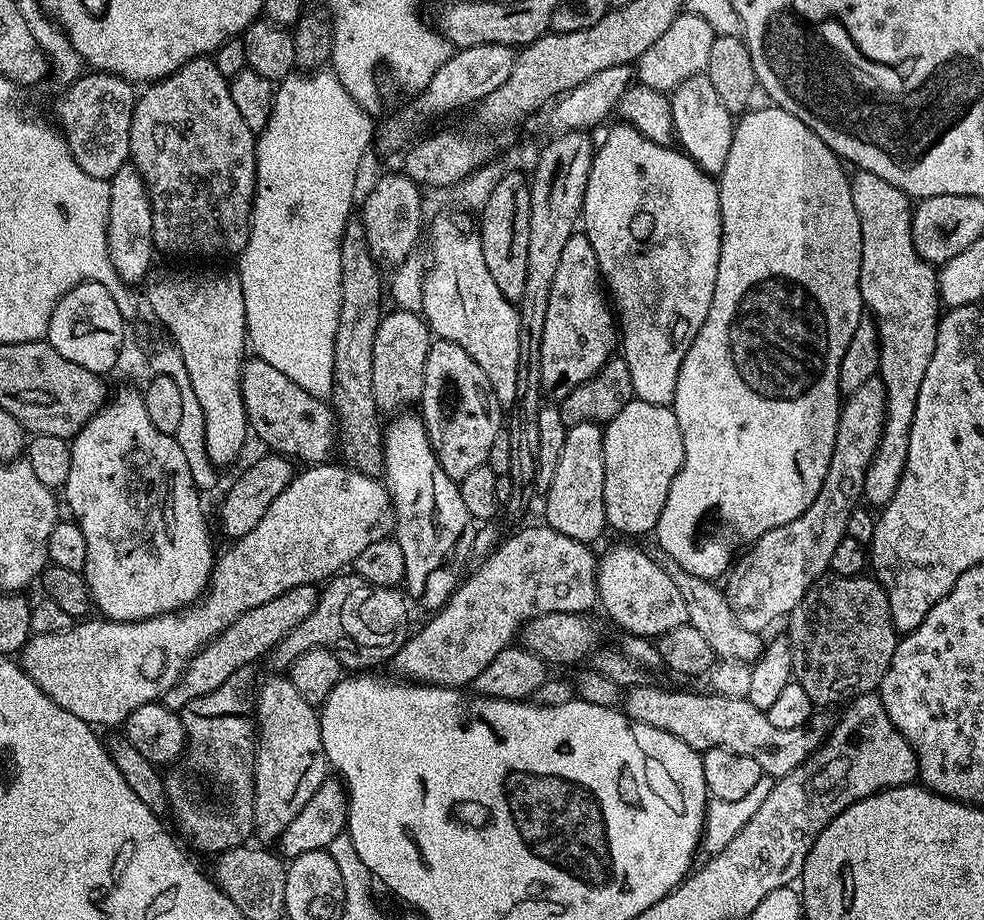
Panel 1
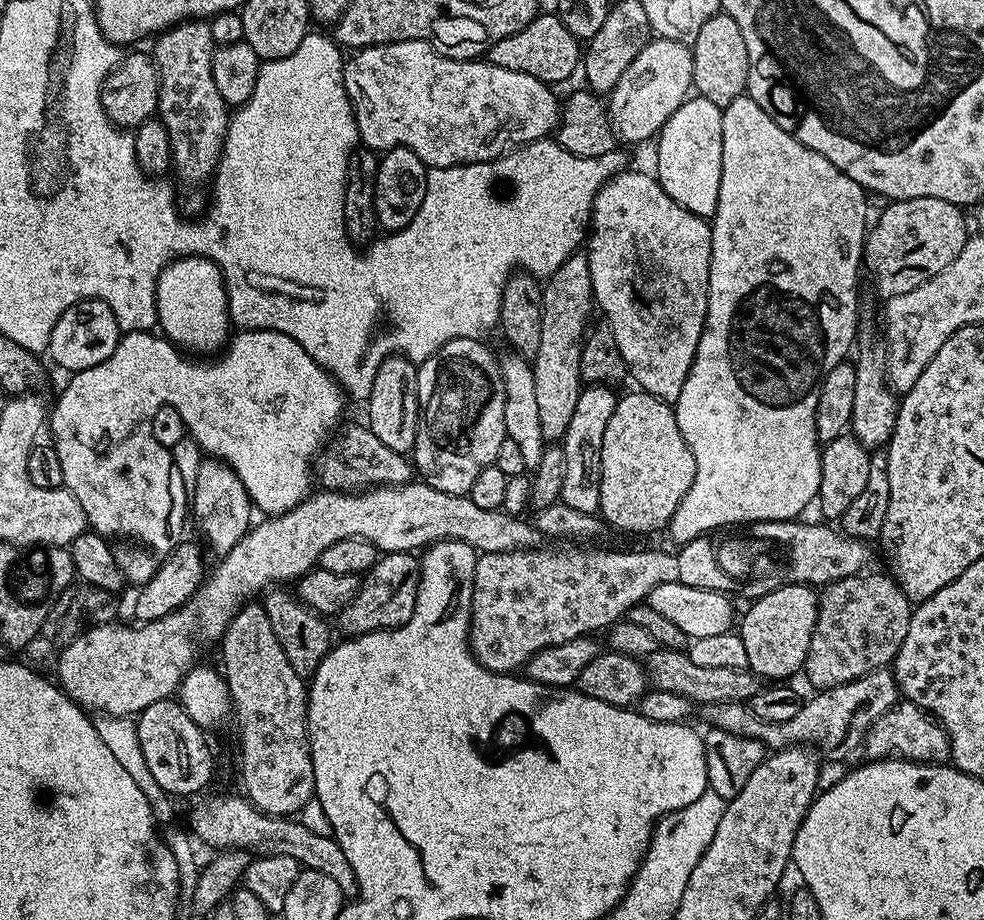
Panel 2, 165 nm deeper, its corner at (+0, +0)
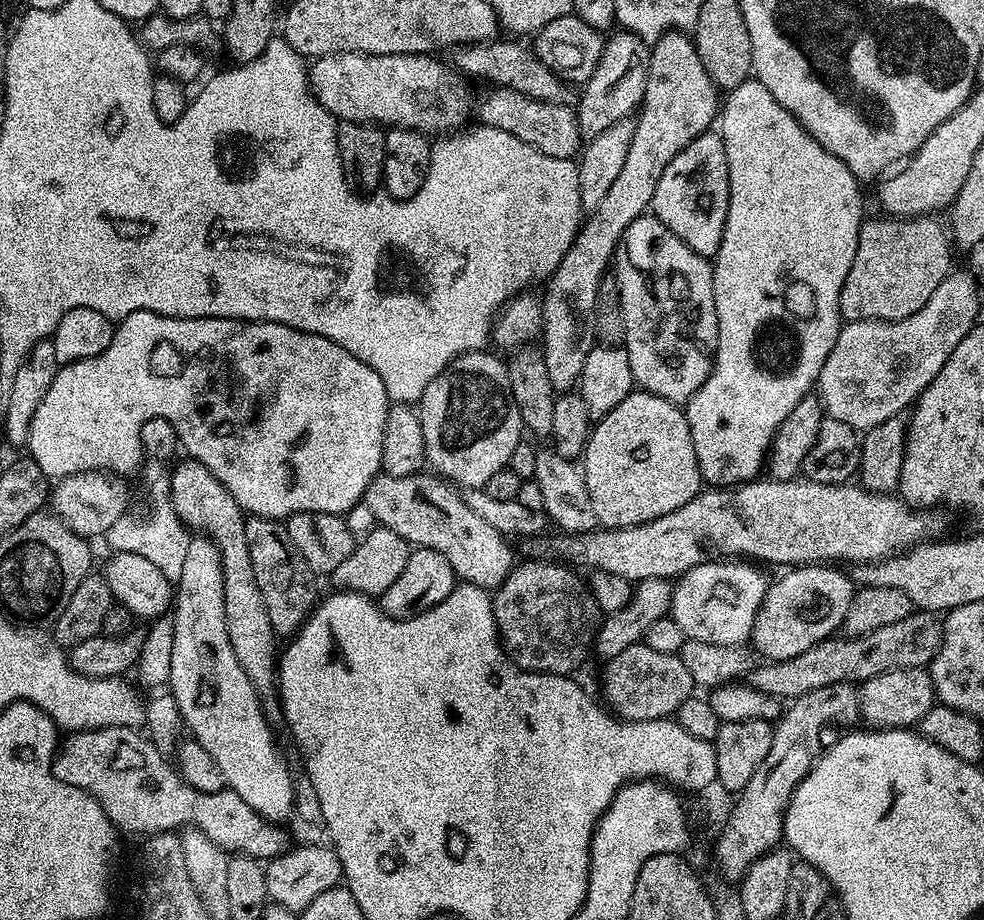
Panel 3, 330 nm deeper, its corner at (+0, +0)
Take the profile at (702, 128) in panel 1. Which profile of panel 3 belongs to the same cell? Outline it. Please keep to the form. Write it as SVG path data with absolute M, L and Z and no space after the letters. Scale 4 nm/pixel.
M709 130L694 138L681 150L662 170L662 178L658 178L658 190L654 190L651 215L656 216L690 250L712 258L722 242L722 234L726 226L726 210L728 209L728 163L726 162L726 146L719 131Z

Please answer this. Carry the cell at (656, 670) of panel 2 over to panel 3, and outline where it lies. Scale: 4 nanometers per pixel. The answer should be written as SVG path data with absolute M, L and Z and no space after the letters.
M916 610L898 622L862 636L834 636L816 643L796 658L759 663L748 673L746 682L750 687L781 700L793 700L824 686L856 684L894 669L927 667L941 644L942 628L943 623L937 615Z

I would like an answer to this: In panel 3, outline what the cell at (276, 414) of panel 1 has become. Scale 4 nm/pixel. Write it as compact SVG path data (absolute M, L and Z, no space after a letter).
M427 471L415 472L406 478L394 478L393 476L378 475L372 479L362 501L363 507L368 507L370 515L376 519L375 523L381 528L394 530L394 534L406 541L410 546L438 550L446 562L456 571L457 577L465 584L473 584L485 590L495 590L500 583L510 574L514 566L512 560L512 548L506 537L490 522L478 518L474 510L459 495L451 492L453 489L439 475L429 474Z

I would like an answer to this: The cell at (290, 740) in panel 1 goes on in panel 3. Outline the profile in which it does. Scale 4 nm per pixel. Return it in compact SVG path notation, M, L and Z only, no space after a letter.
M184 458L177 468L173 467L171 469L172 474L172 503L171 507L178 514L178 518L183 522L184 527L191 530L193 533L199 534L201 536L207 536L208 539L213 540L216 545L220 547L220 554L222 556L222 574L224 575L224 601L226 602L226 634L230 634L230 646L234 646L234 658L238 658L238 662L242 666L242 670L246 670L246 678L250 678L250 682L256 687L256 691L260 693L263 697L262 703L264 706L264 712L268 715L269 721L276 722L281 719L282 709L280 706L280 701L275 695L273 695L274 689L278 684L278 644L276 648L276 643L278 643L277 637L272 631L270 626L270 614L266 614L266 602L262 602L262 594L258 590L256 585L256 575L254 574L254 565L250 563L250 546L248 545L248 539L246 538L246 526L244 525L246 516L245 513L238 506L238 502L232 497L231 492L227 492L224 488L222 482L218 482L214 478L214 474L210 474L210 470L206 470L206 466L202 466L202 462L193 460L191 458Z

